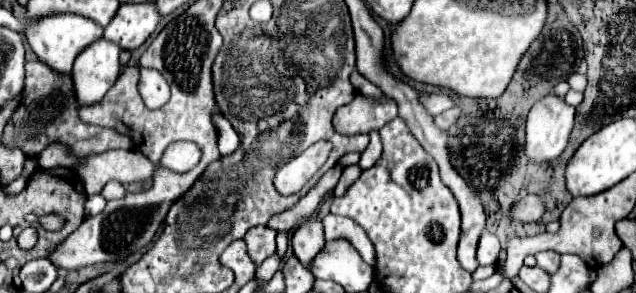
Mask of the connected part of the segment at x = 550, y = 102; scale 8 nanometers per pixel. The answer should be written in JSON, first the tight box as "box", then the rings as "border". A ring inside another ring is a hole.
{"box":[524,95,574,163],"border":[[[546,95],[528,113],[524,153],[534,163],[562,155],[574,127],[574,109],[556,95]]]}

